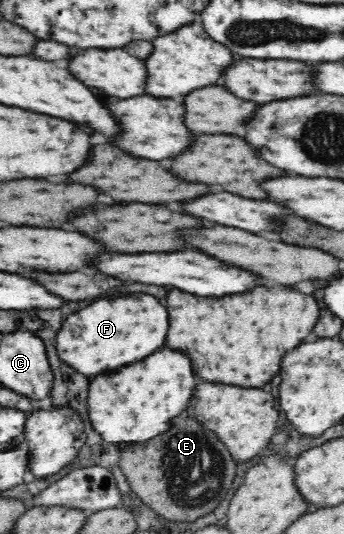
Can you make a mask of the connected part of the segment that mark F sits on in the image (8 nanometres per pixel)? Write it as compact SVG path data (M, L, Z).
M151 295L101 299L75 315L67 317L63 327L57 331L55 347L63 363L69 363L81 375L105 375L129 363L135 363L165 343L167 311Z

